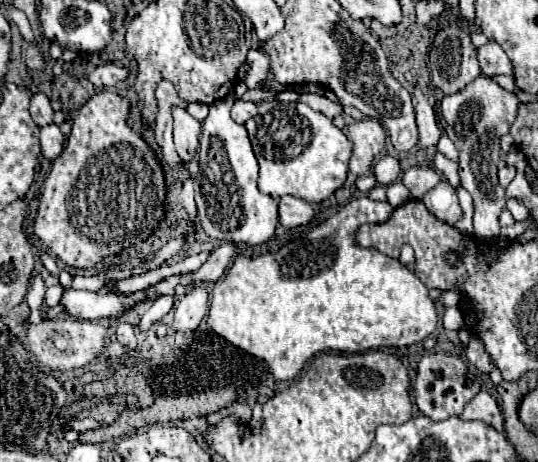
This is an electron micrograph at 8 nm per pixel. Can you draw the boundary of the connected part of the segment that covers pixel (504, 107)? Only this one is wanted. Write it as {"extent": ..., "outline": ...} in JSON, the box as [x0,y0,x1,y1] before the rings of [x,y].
{"extent":[441,75,519,239],"outline":[[[479,75],[471,83],[465,85],[465,89],[445,95],[441,101],[441,111],[447,121],[447,137],[455,143],[459,149],[459,177],[461,187],[465,187],[473,201],[475,201],[475,215],[473,215],[473,227],[475,235],[485,239],[499,237],[499,213],[505,209],[507,197],[505,189],[497,181],[497,163],[499,163],[499,141],[503,135],[509,133],[517,109],[519,99],[515,93],[505,91],[501,85],[493,81],[493,77]]]}

